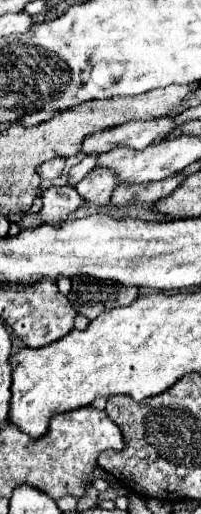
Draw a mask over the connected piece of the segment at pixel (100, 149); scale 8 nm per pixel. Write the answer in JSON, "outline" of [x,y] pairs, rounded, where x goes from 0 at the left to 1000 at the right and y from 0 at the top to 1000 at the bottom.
{"outline":[[[771,228],[731,235],[652,235],[612,247],[572,247],[552,255],[502,255],[493,263],[453,263],[413,278],[423,298],[522,298],[572,286],[652,286],[721,290],[771,270],[831,270],[891,239],[871,228]]]}

